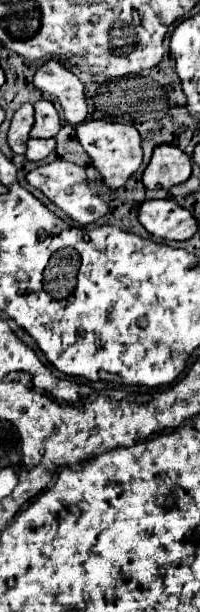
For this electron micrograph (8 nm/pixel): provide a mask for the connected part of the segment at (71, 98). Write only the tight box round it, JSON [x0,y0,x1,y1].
[33,60,89,124]

